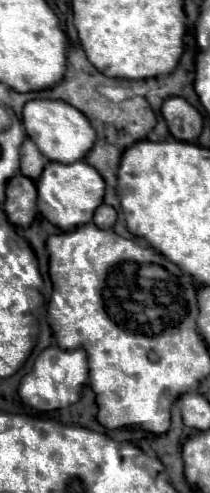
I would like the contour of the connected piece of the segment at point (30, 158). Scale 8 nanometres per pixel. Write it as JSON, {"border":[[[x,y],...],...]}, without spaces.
{"border":[[[30,138],[24,140],[22,144],[22,154],[20,154],[20,168],[22,168],[22,174],[26,174],[30,180],[38,180],[44,166],[48,164],[46,156],[42,156],[42,152],[34,146],[34,142]]]}

